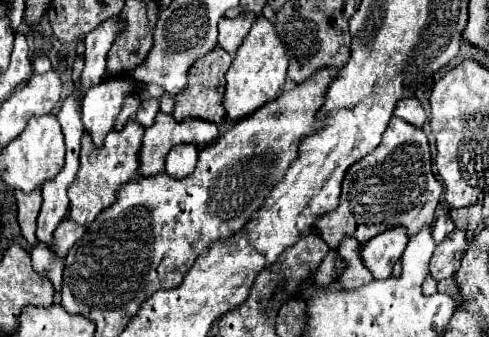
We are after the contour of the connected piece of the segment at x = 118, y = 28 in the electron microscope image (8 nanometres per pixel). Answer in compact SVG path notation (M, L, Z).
M113 16L85 36L85 68L81 80L83 92L95 84L101 84L101 76L107 68L107 52L123 30L125 22L119 16Z

